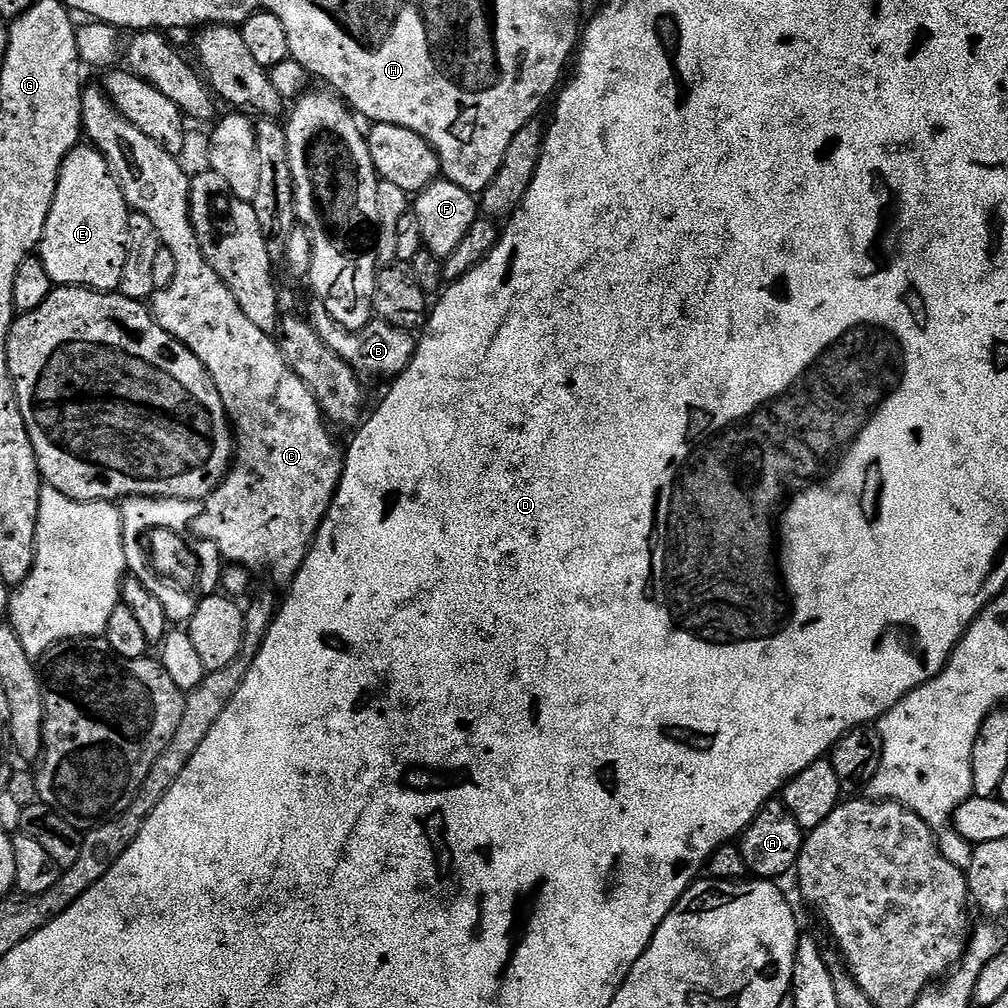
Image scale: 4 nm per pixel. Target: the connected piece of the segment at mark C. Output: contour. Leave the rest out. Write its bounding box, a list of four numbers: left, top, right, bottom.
[82,87,345,586]

